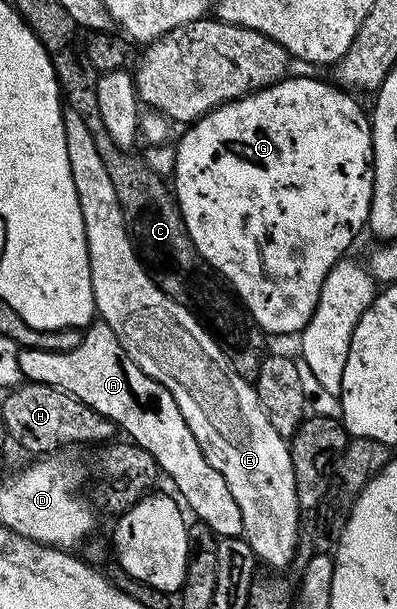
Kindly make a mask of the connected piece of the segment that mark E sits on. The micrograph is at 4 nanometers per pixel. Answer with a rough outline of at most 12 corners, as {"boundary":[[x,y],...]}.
{"boundary":[[66,110],[93,305],[169,390],[264,566],[297,551],[288,442],[141,262]]}

